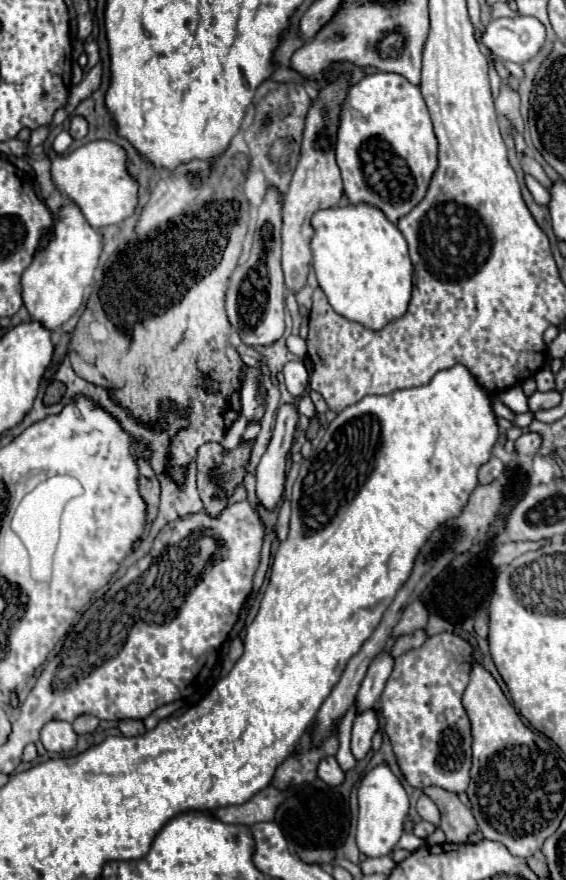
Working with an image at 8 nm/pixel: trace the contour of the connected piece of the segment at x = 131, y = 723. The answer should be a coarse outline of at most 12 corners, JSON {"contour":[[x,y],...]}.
{"contour":[[122,720],[118,724],[124,736],[146,732],[142,720]]}

